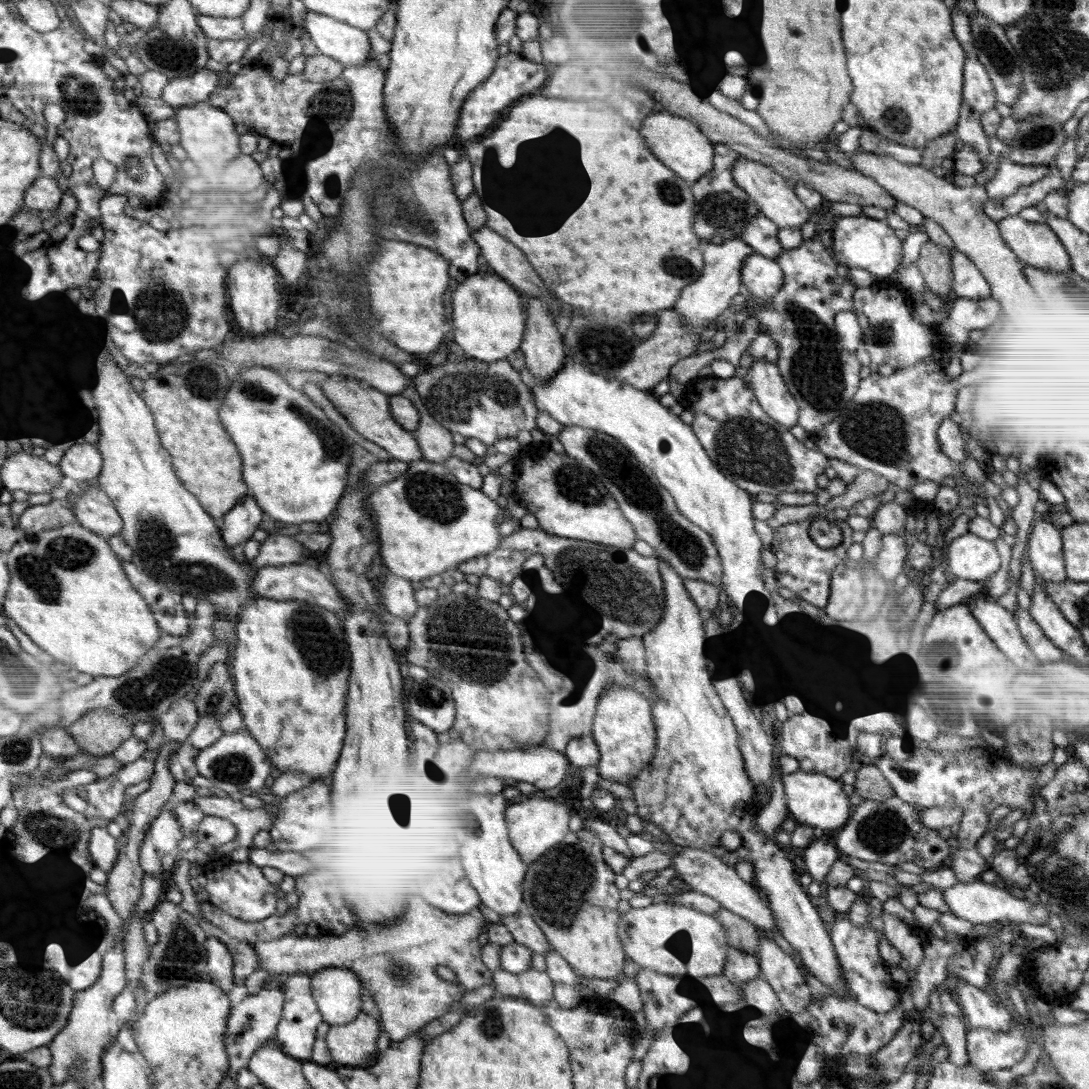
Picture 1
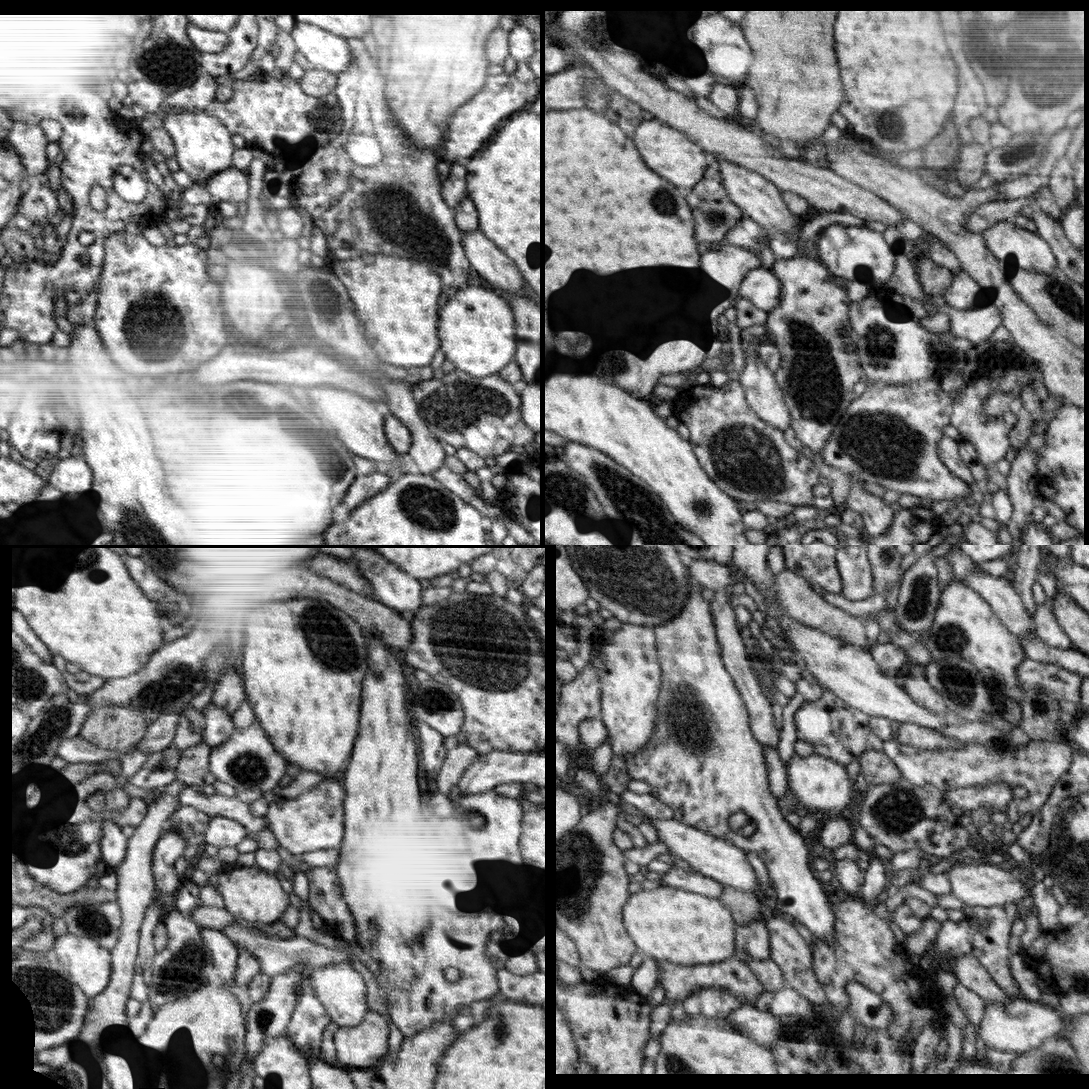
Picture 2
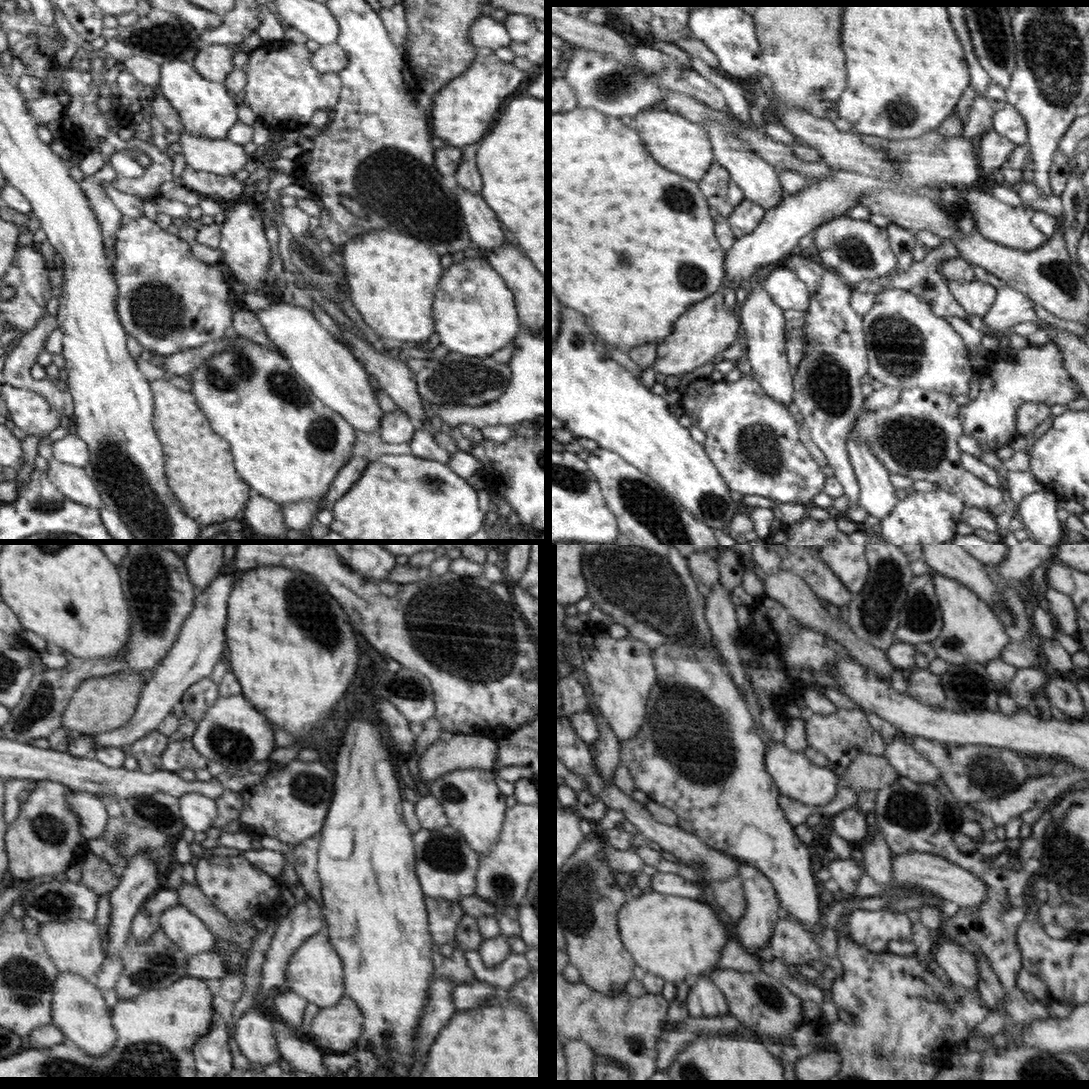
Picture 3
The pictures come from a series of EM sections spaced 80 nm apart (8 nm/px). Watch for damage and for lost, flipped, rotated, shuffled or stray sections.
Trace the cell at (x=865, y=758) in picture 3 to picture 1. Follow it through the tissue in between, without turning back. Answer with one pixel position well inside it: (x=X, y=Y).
(x=871, y=783)

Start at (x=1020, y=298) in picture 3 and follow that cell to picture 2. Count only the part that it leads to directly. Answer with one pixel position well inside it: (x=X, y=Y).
(x=979, y=325)

